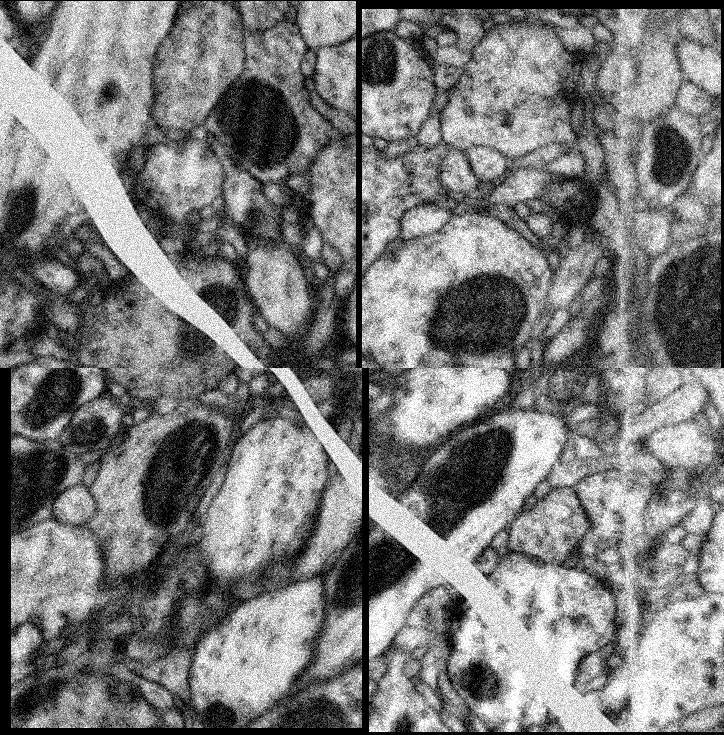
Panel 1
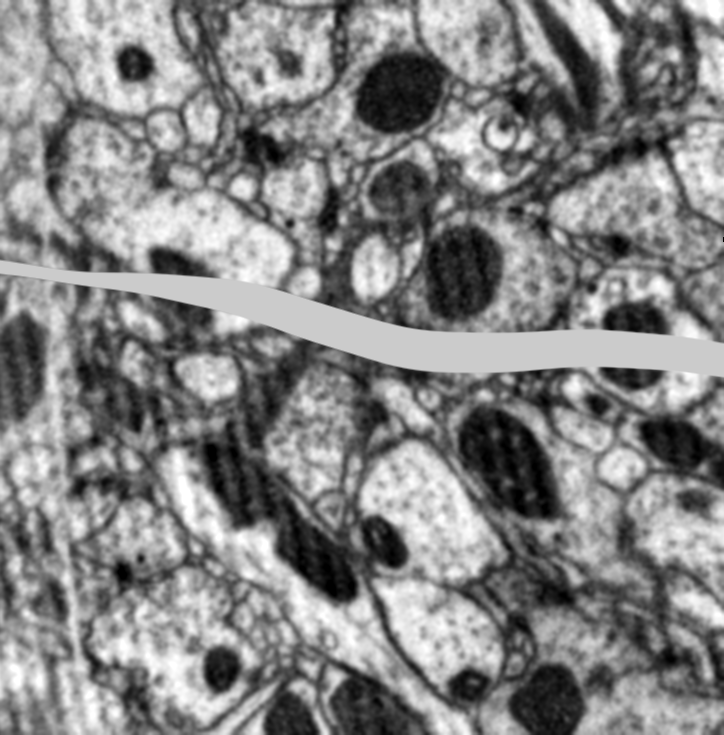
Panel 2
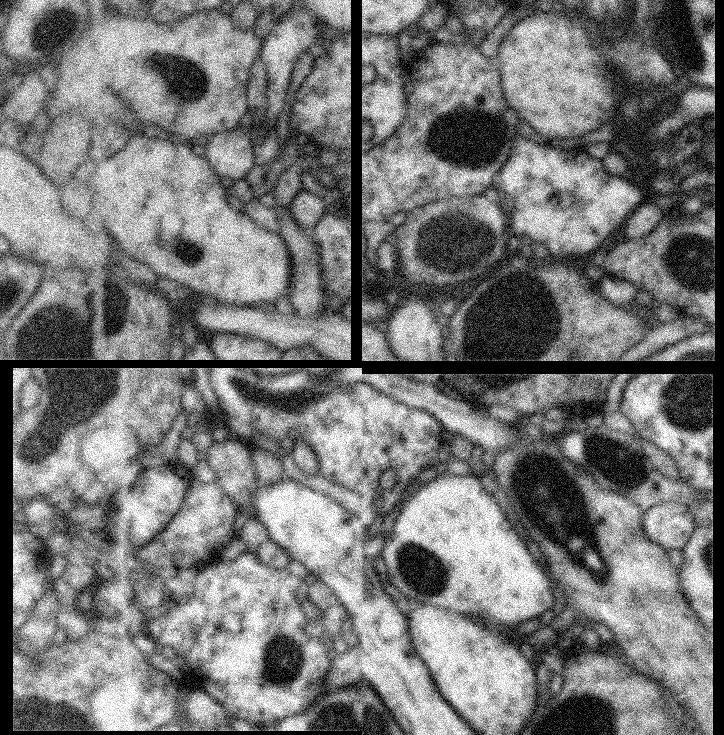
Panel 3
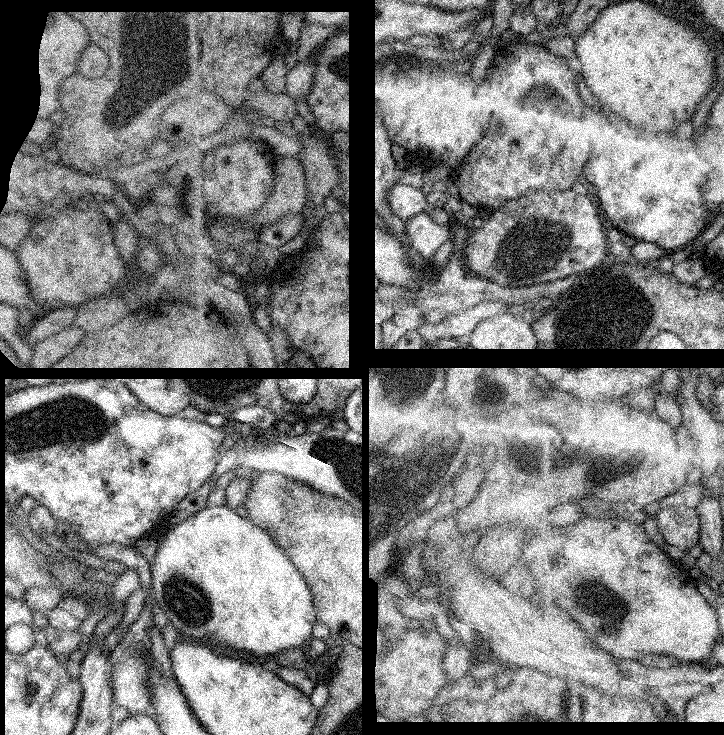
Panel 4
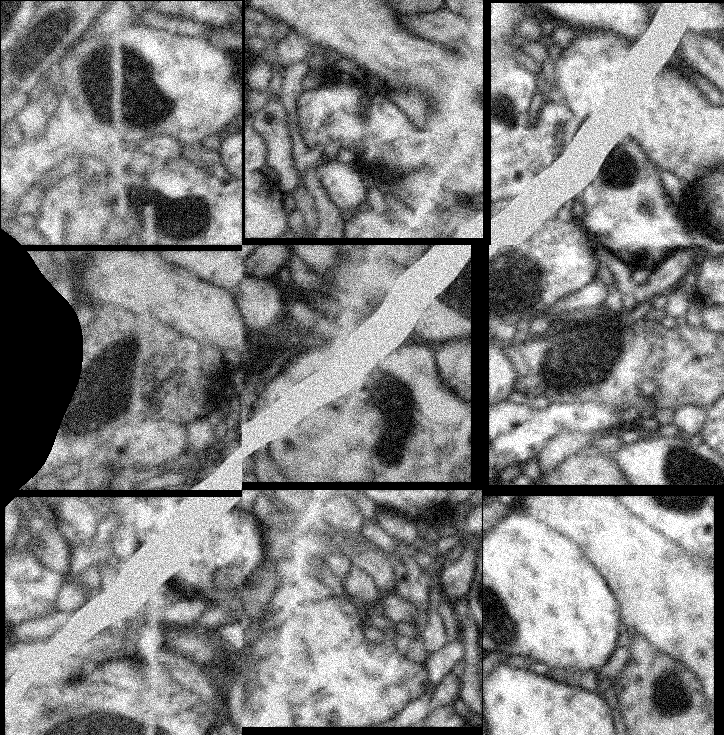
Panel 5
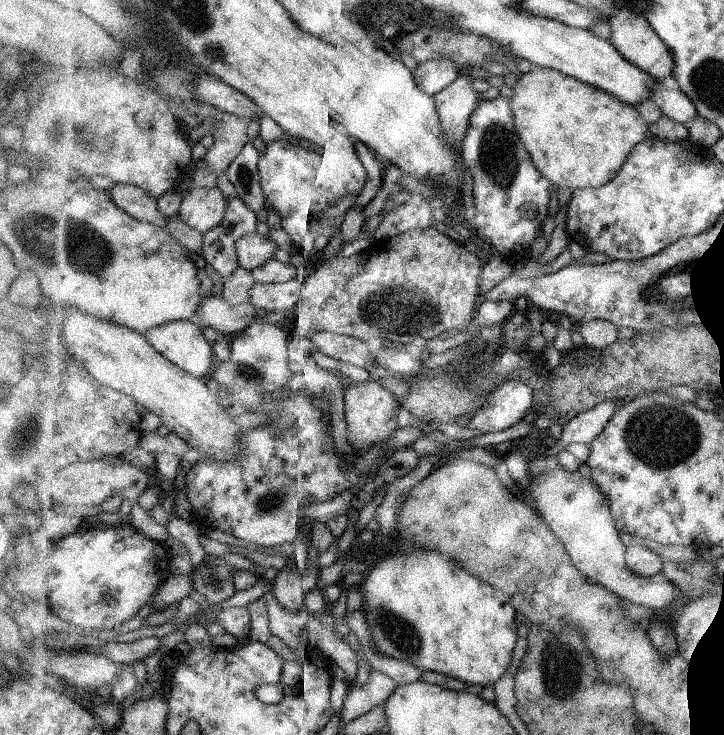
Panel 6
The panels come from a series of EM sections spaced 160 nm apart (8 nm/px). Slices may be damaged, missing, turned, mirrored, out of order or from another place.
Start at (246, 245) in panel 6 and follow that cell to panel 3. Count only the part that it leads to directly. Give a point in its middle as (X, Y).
(307, 209)

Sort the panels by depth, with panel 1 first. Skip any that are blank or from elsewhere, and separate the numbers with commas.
1, 2, 3, 4, 5, 6

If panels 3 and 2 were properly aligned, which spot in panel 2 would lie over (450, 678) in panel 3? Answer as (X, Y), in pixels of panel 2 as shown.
(429, 652)

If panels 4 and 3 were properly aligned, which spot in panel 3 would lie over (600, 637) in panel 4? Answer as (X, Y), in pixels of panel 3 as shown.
(150, 262)

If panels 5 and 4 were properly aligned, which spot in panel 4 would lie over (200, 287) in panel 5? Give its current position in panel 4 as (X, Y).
(608, 656)

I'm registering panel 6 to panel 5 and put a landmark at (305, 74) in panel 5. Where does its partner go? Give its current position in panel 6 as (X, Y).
(258, 135)

